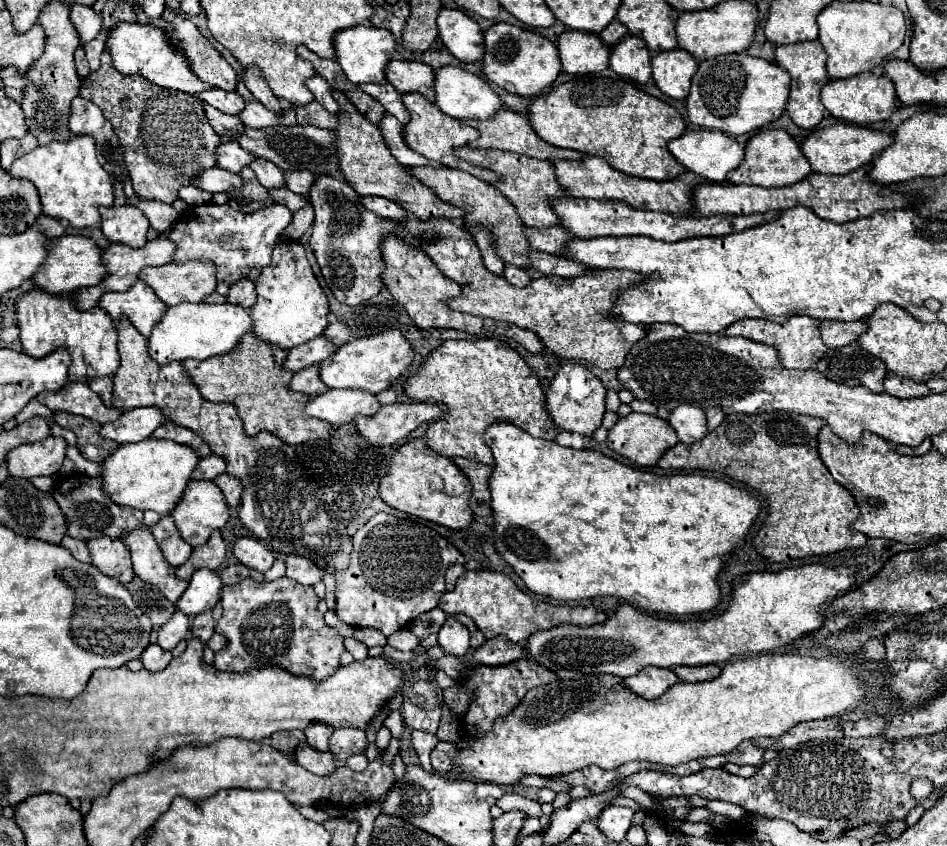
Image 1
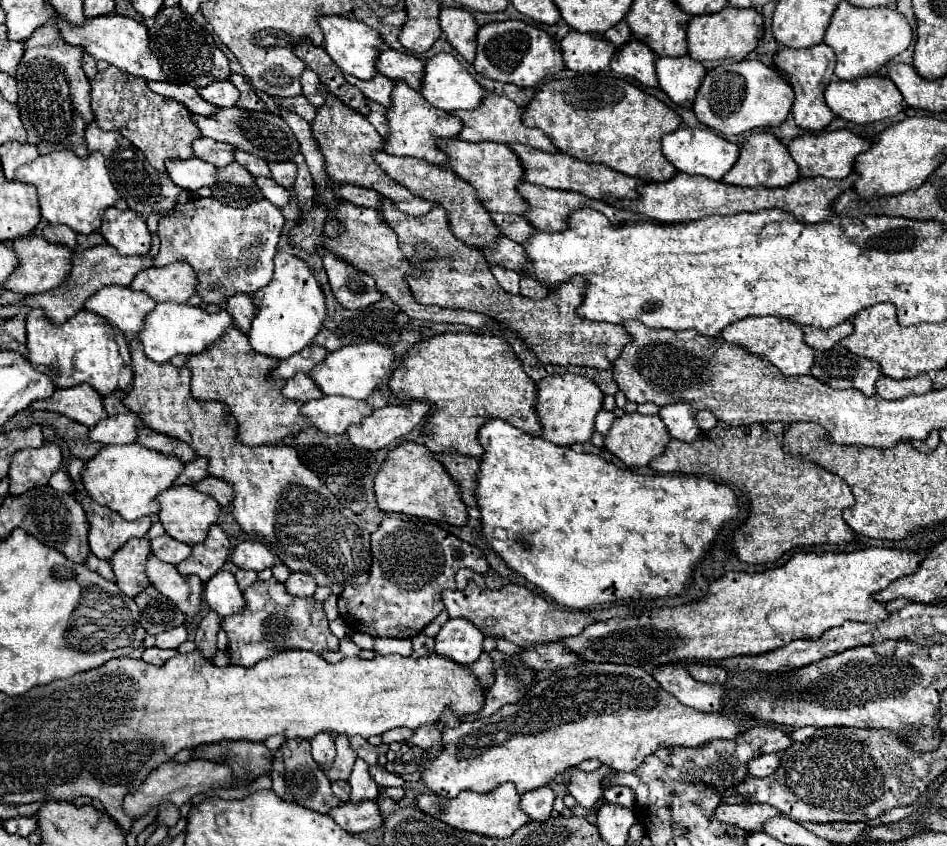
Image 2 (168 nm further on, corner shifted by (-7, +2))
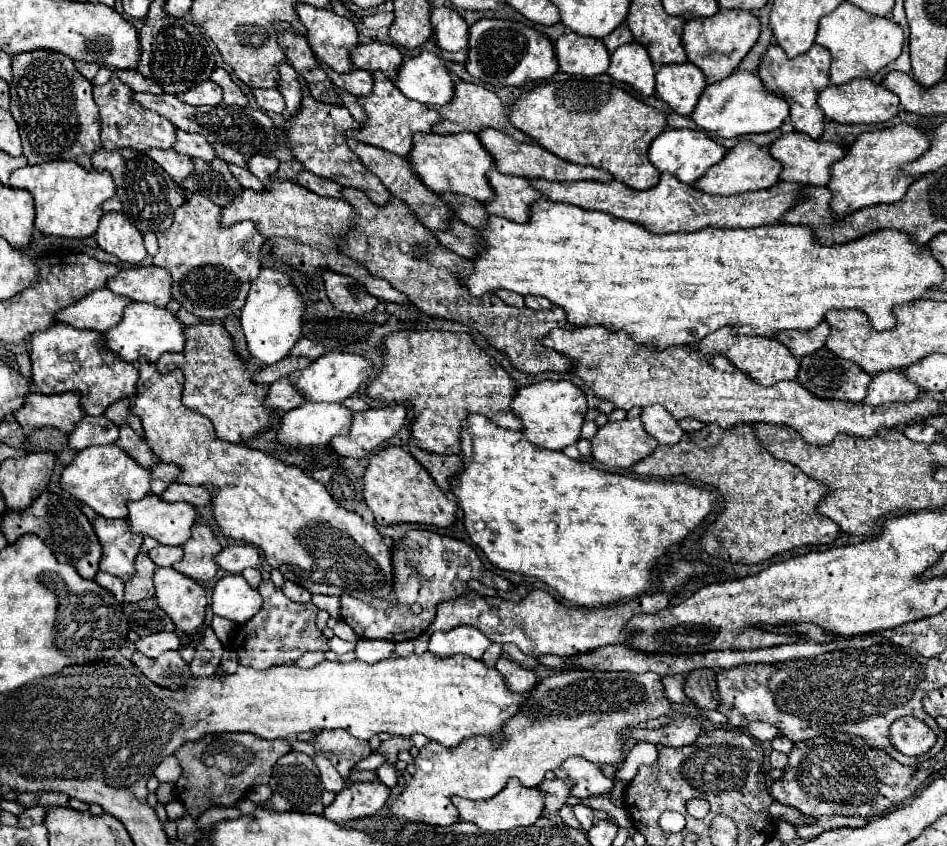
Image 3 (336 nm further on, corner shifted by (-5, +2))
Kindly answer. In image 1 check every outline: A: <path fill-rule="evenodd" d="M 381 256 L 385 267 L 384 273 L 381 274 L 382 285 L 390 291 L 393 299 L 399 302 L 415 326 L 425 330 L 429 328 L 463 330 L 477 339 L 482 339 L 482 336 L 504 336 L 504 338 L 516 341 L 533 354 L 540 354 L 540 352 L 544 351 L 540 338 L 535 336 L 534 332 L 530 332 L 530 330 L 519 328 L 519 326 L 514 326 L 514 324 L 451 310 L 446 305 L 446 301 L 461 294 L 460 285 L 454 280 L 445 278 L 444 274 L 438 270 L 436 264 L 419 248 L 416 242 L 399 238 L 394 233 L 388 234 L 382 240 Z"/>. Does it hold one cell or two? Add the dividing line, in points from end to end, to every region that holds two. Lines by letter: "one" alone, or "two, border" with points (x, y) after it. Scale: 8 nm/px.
A: one

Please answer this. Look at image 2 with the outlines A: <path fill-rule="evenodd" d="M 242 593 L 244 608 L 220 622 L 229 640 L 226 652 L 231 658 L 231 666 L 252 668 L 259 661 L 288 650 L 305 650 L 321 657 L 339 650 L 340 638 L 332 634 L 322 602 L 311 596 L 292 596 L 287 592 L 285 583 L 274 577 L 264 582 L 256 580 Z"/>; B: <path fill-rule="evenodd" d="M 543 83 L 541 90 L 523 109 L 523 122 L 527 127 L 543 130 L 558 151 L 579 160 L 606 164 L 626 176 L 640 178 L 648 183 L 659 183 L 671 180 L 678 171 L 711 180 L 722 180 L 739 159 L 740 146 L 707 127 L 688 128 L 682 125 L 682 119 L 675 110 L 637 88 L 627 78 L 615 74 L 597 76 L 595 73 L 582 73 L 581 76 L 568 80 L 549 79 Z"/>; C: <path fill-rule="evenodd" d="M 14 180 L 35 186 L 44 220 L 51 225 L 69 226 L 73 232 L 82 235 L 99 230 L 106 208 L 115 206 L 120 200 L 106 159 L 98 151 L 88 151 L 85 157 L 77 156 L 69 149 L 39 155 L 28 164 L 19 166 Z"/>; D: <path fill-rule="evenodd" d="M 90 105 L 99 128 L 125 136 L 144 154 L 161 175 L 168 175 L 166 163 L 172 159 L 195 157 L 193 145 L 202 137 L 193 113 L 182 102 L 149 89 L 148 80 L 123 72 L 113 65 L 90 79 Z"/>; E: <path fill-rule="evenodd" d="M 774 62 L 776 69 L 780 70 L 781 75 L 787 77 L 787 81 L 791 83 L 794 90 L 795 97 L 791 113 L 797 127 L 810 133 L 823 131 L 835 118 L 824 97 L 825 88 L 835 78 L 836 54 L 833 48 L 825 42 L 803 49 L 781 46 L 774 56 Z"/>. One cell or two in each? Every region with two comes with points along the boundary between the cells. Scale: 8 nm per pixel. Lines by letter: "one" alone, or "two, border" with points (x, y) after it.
A: one
B: two, border (682, 125), (667, 133), (660, 140), (662, 154), (678, 170)
C: one
D: one
E: one

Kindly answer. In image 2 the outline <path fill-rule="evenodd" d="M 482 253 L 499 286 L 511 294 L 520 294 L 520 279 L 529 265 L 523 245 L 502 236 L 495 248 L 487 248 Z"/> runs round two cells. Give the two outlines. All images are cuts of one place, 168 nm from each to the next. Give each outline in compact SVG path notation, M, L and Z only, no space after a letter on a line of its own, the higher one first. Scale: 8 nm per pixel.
M507 236L499 238L495 248L487 248L487 250L482 250L482 253L489 265L504 266L520 275L526 271L526 267L529 265L527 252L525 252L523 245L514 242Z
M495 264L490 265L490 270L496 282L499 283L499 286L501 286L503 290L511 294L520 294L520 279L522 275L514 270L508 270L504 266Z

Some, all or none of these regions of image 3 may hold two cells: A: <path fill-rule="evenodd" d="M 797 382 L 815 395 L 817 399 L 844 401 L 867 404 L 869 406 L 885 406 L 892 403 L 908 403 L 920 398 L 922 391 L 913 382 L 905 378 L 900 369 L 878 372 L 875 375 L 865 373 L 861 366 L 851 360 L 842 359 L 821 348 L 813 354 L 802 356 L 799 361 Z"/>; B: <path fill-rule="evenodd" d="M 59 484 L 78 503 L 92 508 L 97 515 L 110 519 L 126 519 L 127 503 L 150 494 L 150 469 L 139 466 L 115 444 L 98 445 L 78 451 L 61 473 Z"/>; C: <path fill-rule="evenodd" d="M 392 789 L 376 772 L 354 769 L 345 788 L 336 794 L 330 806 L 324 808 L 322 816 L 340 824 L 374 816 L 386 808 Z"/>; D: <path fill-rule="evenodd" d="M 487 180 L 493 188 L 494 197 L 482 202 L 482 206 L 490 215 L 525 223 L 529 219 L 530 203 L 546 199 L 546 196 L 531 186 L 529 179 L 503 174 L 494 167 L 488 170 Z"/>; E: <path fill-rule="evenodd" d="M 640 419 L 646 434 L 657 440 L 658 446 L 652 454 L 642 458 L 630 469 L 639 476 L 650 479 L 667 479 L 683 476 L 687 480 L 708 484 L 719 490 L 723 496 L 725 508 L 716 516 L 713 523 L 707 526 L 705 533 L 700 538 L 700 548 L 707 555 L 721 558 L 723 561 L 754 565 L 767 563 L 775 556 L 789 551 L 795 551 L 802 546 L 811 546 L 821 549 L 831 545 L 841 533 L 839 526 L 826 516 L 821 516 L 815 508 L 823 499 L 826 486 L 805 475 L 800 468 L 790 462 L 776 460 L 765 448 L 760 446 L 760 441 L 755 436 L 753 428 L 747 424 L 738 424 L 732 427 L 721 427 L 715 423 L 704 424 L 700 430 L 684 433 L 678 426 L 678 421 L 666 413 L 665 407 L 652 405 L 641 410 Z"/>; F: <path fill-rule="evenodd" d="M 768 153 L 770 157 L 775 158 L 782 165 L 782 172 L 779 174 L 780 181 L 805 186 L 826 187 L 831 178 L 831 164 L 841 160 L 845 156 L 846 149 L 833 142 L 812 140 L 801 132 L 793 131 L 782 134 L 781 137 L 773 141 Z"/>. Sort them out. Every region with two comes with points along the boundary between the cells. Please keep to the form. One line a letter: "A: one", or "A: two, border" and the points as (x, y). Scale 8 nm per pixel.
A: two, border (872, 375), (866, 388), (862, 400)
B: one
C: two, border (377, 777), (372, 780), (347, 782)
D: one
E: two, border (683, 432), (676, 443), (672, 445), (658, 445)
F: one

